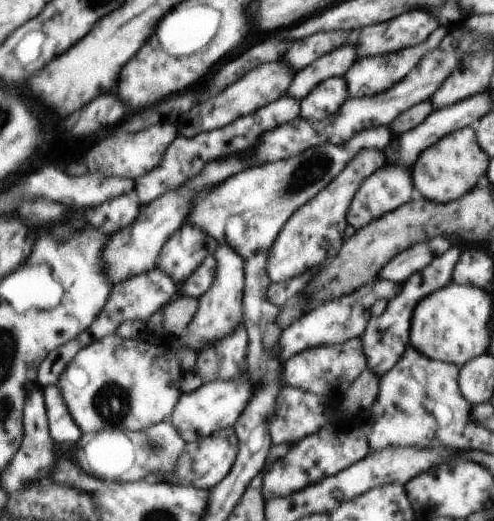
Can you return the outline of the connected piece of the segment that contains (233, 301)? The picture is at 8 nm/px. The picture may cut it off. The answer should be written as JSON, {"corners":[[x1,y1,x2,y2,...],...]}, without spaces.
{"corners":[[218,245,212,255,216,261,214,280,210,288,202,293,197,301,194,316,187,324,183,340,178,340,175,345,187,346,199,353,203,348,209,347,222,337,232,334,244,319,244,260,233,248]]}

